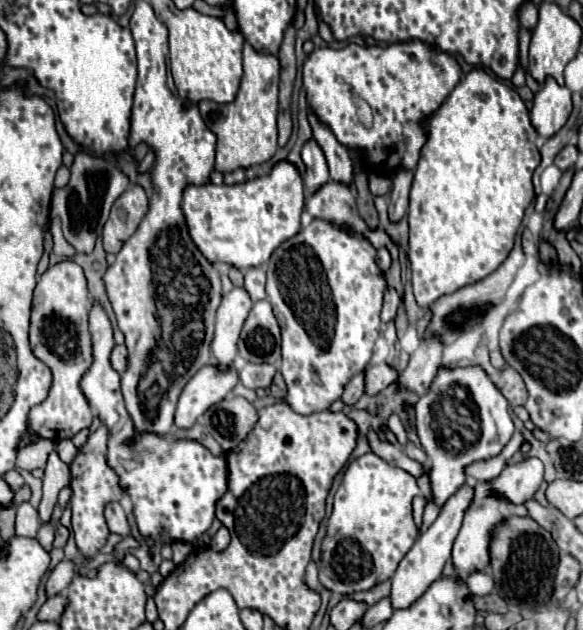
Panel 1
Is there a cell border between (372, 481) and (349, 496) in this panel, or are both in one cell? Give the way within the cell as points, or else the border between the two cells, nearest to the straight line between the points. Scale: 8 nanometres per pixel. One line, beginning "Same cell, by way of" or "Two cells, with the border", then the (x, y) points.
Same cell, by way of (362, 489)

